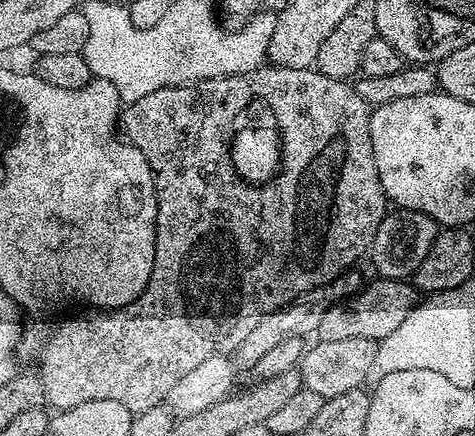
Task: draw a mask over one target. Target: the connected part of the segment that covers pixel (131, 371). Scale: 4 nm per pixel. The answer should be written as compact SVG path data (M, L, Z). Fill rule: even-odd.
M260 65L260 66L258 66L258 67L256 67L256 68L255 68L255 70L254 70L254 71L250 71L250 72L249 72L249 73L241 73L241 74L240 74L240 75L226 75L226 76L225 76L225 77L217 77L217 78L216 78L216 79L200 79L200 80L199 80L199 82L197 82L197 83L180 83L180 84L179 84L179 86L177 86L177 87L162 87L162 88L161 88L161 89L157 89L157 93L149 93L149 94L148 94L148 95L146 95L146 96L145 96L145 97L141 97L141 101L133 101L133 102L132 102L132 103L129 103L129 104L126 104L126 106L124 106L124 107L123 107L123 108L122 108L122 111L121 111L121 131L122 131L122 134L123 134L123 135L124 135L124 136L125 136L125 139L126 139L126 142L129 142L129 143L131 143L131 144L132 144L132 145L133 145L133 146L134 146L134 147L136 147L136 149L138 149L138 150L139 150L139 151L142 151L142 152L143 152L143 156L144 156L144 157L145 157L145 161L149 161L149 165L150 165L150 166L151 166L151 171L152 171L152 173L154 173L154 174L155 174L155 193L156 193L156 195L158 195L158 196L159 196L159 204L158 204L158 205L157 205L157 217L156 217L156 218L155 218L155 256L154 256L154 257L153 257L153 269L152 269L152 270L151 270L151 276L150 276L150 277L149 277L149 281L148 281L148 282L147 282L147 287L146 287L146 289L144 289L144 291L143 291L143 292L141 292L141 293L140 293L140 294L139 294L139 296L138 296L138 297L136 297L136 299L134 299L134 300L133 300L133 301L132 301L132 302L131 302L131 303L126 303L126 304L125 304L125 305L124 305L124 307L112 307L112 308L110 308L110 309L91 309L91 310L88 310L88 312L89 312L89 313L88 313L88 315L75 315L75 316L73 316L73 317L72 317L72 319L67 319L67 320L65 320L65 321L64 321L64 323L63 323L63 324L61 324L61 325L60 325L60 327L59 327L59 328L57 328L57 329L56 329L56 331L55 331L55 332L53 332L53 333L52 333L52 335L50 335L50 334L48 334L48 335L47 335L47 336L46 336L46 339L45 339L45 346L44 346L44 347L43 347L43 348L42 348L42 351L41 351L41 354L40 354L40 355L39 355L39 356L38 356L38 359L37 359L37 364L38 364L38 363L39 363L39 368L37 368L37 374L38 374L38 377L39 377L39 380L40 380L40 381L41 381L41 385L45 385L45 397L46 397L46 398L47 398L47 403L48 403L48 404L50 404L50 406L52 406L52 405L53 405L53 406L52 406L52 408L54 408L54 410L55 410L55 411L64 411L64 410L65 410L65 409L73 409L73 405L85 405L85 401L118 401L118 402L119 402L119 404L121 404L121 405L125 405L125 409L129 409L129 410L130 410L130 411L131 411L131 412L132 412L132 413L138 413L138 412L141 412L141 411L148 411L148 410L149 410L149 409L153 409L153 408L154 408L154 407L158 407L158 406L160 406L160 404L162 404L162 403L163 403L163 402L164 402L164 400L166 400L166 399L167 399L167 398L168 398L168 395L169 395L169 392L170 392L170 391L171 391L171 390L172 390L172 389L173 389L173 385L177 385L177 381L181 381L181 377L185 377L185 373L189 373L189 372L191 372L191 370L193 370L193 369L197 369L197 365L201 365L201 361L205 361L205 360L206 360L206 359L208 359L208 358L209 358L209 357L213 357L213 356L214 356L214 355L225 355L225 356L230 356L230 355L231 355L231 354L232 354L232 353L234 353L234 351L236 351L236 350L237 350L237 349L238 349L238 348L239 348L239 346L240 346L240 345L241 345L241 341L245 341L245 337L249 337L249 333L253 333L253 329L254 329L254 327L256 327L256 326L257 326L257 321L261 321L261 317L265 317L265 316L266 316L266 315L268 315L268 314L269 314L269 313L273 313L273 312L274 312L274 311L276 311L276 310L277 310L277 309L281 309L281 308L282 308L282 307L287 307L287 306L288 306L288 305L289 305L289 304L291 304L291 302L293 302L293 301L294 301L294 300L295 300L295 299L299 299L299 298L301 298L301 297L302 297L302 295L304 295L304 294L305 294L305 293L309 293L309 292L310 292L310 291L311 291L311 290L312 290L312 289L314 289L314 287L325 287L325 286L328 286L328 285L331 285L331 284L334 284L334 283L335 283L335 282L336 282L336 281L335 281L335 280L334 280L334 279L335 279L335 278L337 278L337 277L338 277L338 275L339 275L339 274L341 274L341 273L342 273L342 271L347 271L347 270L349 270L349 269L350 269L350 267L351 267L351 266L353 266L353 265L354 265L354 263L355 263L355 262L357 262L357 261L358 261L358 259L359 259L359 258L361 258L361 257L362 257L362 255L363 255L363 258L364 258L364 256L366 256L366 255L367 255L367 254L368 254L368 252L370 252L370 249L371 249L371 242L372 242L372 241L373 241L373 237L374 237L374 236L375 236L375 234L376 234L376 233L377 233L377 225L381 225L381 221L382 221L382 220L383 220L383 218L384 218L384 217L385 217L385 216L387 216L387 215L388 215L388 213L389 213L389 200L388 200L388 197L387 197L387 194L385 194L385 192L383 192L383 186L382 186L382 185L381 185L381 177L380 177L380 176L379 176L379 174L378 174L378 173L377 173L377 161L376 161L376 160L375 160L375 154L374 154L374 153L373 153L373 141L372 141L372 140L371 140L371 113L372 113L372 108L371 108L371 107L370 107L370 106L369 106L369 105L368 105L368 103L367 103L367 102L366 102L366 101L364 101L364 100L363 100L363 99L362 99L362 98L361 98L361 97L360 97L360 96L359 96L359 93L358 93L358 90L356 90L356 88L355 88L355 87L354 87L354 86L352 86L352 84L351 84L351 83L350 83L350 82L347 82L347 81L344 81L344 80L342 80L342 79L334 79L334 78L333 78L333 77L325 77L325 76L324 76L324 75L322 75L322 74L321 74L321 72L320 72L320 71L317 71L317 70L314 70L314 69L312 69L312 68L311 68L311 67L277 67L277 66L274 66L274 65ZM291 83L299 83L299 85L303 85L303 97L307 97L307 99L303 99L303 101L307 101L307 103L305 103L305 105L307 105L307 107L309 107L309 111L315 111L315 115L313 115L313 117L315 117L315 121L317 121L317 123L315 123L315 125L317 125L317 127L319 127L319 129L317 129L317 131L319 131L319 133L317 133L317 137L319 137L319 139L317 139L317 141L321 141L321 157L319 157L319 155L315 155L315 161L313 161L313 163L307 163L307 165L309 165L309 167L307 167L307 171L301 171L301 173L307 173L307 175L297 175L297 173L295 173L295 171L291 171L291 173L289 173L289 163L295 163L295 161L291 161L291 159L293 159L293 157L291 157L291 155L289 155L289 145L287 145L287 139L285 139L285 129L283 129L283 125L281 125L281 121L279 121L279 117L277 117L277 111L275 111L275 109L273 109L273 105L271 105L271 103L269 103L269 101L267 101L267 109L261 109L261 105L263 105L263 101L261 101L261 99L257 99L257 97L289 97L289 95L285 95L285 91L281 91L281 89L291 89L291 87L289 87L289 85L291 85Z

